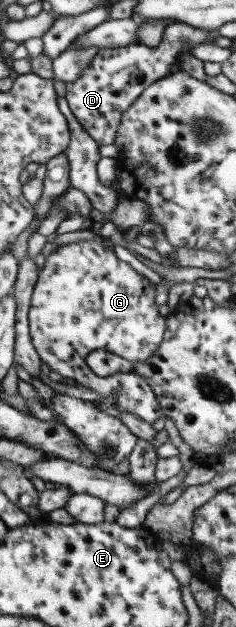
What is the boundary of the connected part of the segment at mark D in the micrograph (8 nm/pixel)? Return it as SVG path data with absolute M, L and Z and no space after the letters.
M182 22L166 26L161 43L155 47L131 44L117 49L99 49L94 60L74 84L66 84L65 99L71 113L84 130L101 146L114 144L118 125L123 114L140 97L141 93L152 83L167 77L174 70L179 70L175 61L184 52L191 55L191 47L200 43L214 44L212 38L219 35L220 29L214 32L198 29Z

